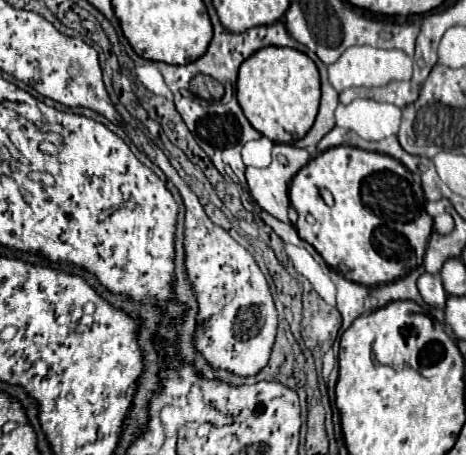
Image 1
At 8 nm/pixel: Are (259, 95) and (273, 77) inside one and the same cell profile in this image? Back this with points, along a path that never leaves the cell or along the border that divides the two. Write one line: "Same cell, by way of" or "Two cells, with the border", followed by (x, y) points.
Same cell, by way of (257, 84)

